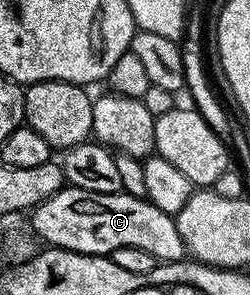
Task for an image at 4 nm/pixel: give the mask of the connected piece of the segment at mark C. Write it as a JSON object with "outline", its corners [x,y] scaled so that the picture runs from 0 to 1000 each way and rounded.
{"outline":[[[272,627],[124,712],[120,736],[132,783],[192,837],[416,871],[476,844],[564,844],[616,864],[628,888],[728,885],[744,871],[744,834],[728,797],[712,797],[700,732],[632,715],[580,671],[492,647],[396,654]]]}

